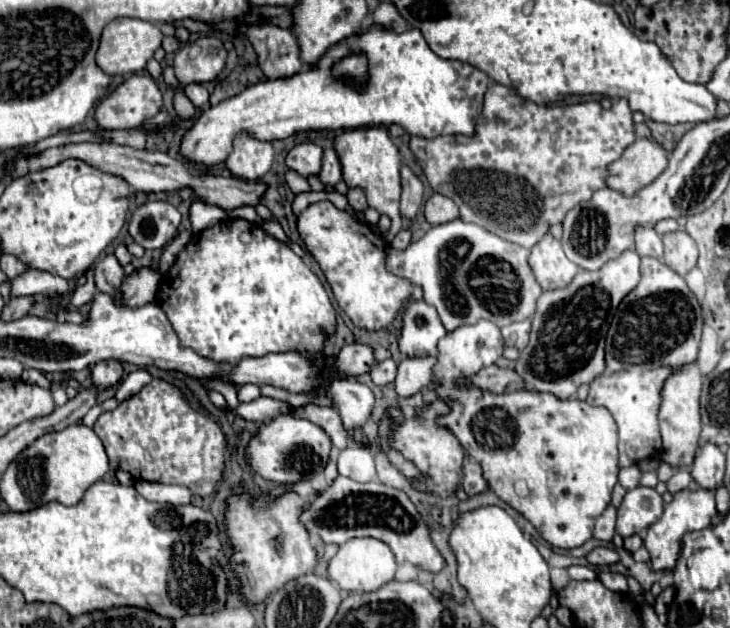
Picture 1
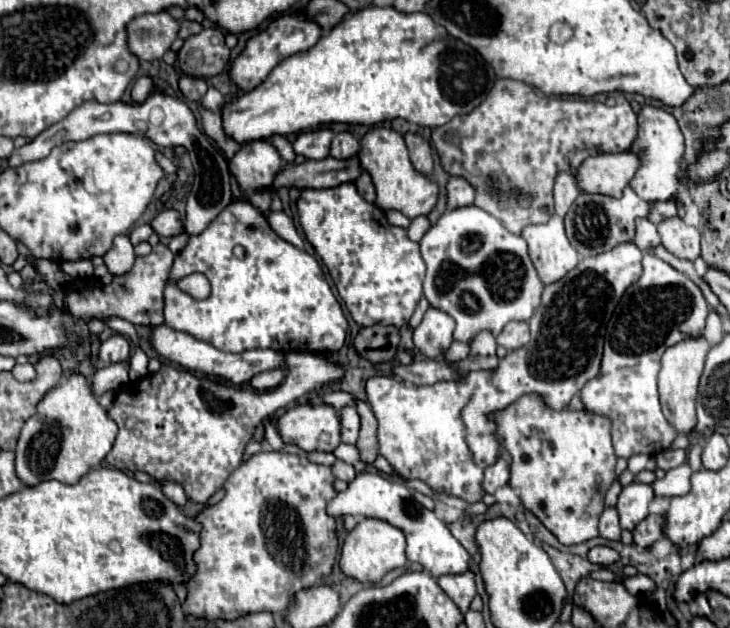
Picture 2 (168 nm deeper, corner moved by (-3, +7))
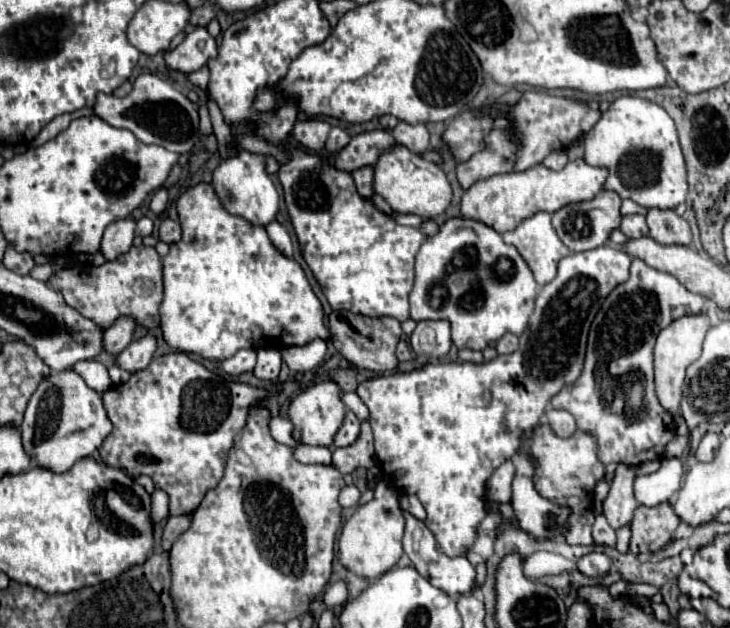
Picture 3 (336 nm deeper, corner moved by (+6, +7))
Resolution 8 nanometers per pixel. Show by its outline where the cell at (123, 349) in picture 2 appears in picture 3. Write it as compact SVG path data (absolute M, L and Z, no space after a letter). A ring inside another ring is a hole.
M121 316L117 318L107 330L105 330L105 350L111 352L111 354L119 354L131 340L133 340L133 334L139 330L139 324L133 316Z

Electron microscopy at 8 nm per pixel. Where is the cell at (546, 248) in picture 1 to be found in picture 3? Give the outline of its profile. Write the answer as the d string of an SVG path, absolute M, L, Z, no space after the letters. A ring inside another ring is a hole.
M549 212L527 218L515 230L505 232L503 240L519 250L539 286L545 286L555 278L559 260L569 254L569 248L559 240L551 226Z

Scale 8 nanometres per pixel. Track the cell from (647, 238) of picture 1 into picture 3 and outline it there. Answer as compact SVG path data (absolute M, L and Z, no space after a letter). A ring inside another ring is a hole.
M643 214L625 216L625 218L621 220L619 230L621 230L627 238L641 238L641 236L647 236L647 234L649 234L647 224L645 224L645 216L643 216Z

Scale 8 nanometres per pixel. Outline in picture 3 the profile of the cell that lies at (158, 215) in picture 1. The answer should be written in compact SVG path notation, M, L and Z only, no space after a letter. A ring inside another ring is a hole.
M165 218L159 226L159 238L165 242L165 244L175 244L181 240L181 226L169 218Z

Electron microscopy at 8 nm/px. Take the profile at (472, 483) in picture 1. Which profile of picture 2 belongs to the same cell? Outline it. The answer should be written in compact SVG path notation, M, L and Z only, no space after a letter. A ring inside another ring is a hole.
M500 454L500 458L496 460L496 464L488 466L484 470L484 480L482 480L482 488L484 492L488 494L494 494L494 490L498 486L506 486L508 484L508 478L510 478L510 472L508 472L508 454Z

